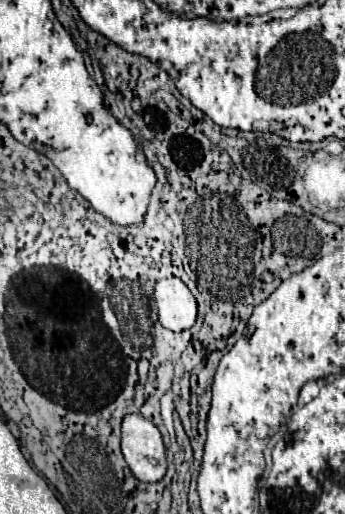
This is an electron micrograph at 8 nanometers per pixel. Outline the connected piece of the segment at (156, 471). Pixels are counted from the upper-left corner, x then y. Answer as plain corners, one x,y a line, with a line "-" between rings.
128,414
122,420
122,454
132,474
142,482
158,482
166,474
160,430
140,414

